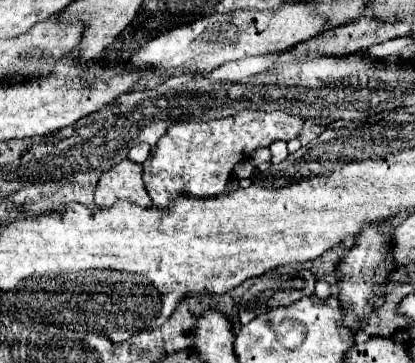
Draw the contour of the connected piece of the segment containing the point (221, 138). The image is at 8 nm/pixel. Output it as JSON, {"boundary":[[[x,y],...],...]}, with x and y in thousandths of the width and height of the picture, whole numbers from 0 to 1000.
{"boundary":[[[583,303],[564,320],[511,336],[434,336],[405,353],[405,364],[361,413],[347,457],[352,523],[366,562],[400,573],[424,534],[458,534],[477,545],[525,540],[545,523],[559,485],[559,463],[588,446],[622,408],[641,408],[665,386],[699,391],[723,375],[737,325],[718,314],[689,314],[680,303]]]}

